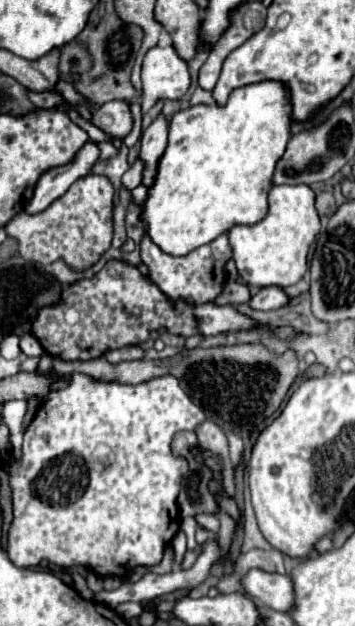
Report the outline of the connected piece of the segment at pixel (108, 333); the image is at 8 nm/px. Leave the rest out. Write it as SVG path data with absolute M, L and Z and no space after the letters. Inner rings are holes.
M108 260L94 278L82 278L72 282L60 294L60 302L38 310L32 322L32 334L40 340L42 348L62 360L92 360L106 354L106 350L142 344L150 338L152 330L166 328L170 334L184 338L194 334L216 336L222 332L250 328L254 322L234 310L234 306L218 306L214 302L188 304L186 300L170 300L148 276L122 260ZM68 308L78 310L78 322L72 326L64 320Z

